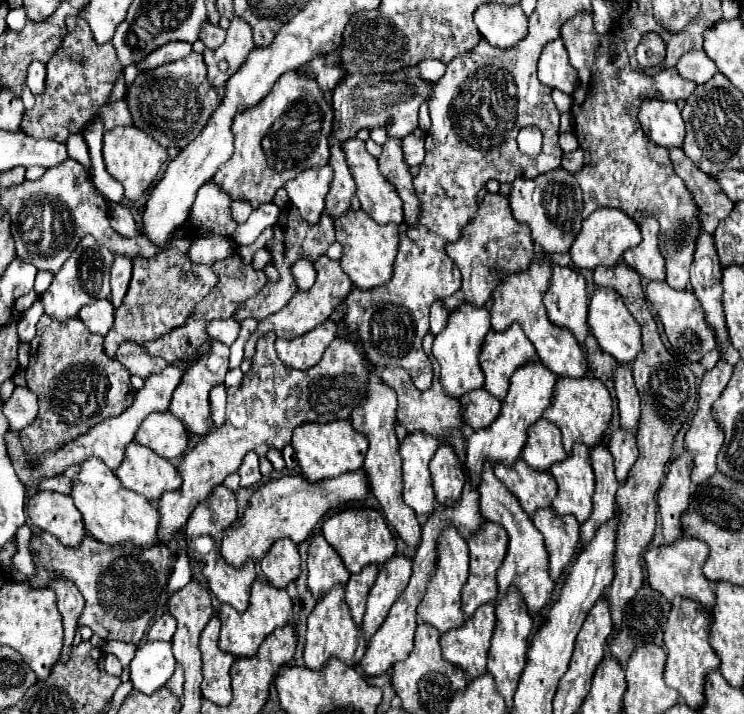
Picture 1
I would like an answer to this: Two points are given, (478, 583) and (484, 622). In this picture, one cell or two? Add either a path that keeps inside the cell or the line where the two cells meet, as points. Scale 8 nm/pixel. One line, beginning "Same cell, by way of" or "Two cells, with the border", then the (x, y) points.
Two cells, with the border (466, 619), (471, 618), (471, 616), (473, 616), (473, 614), (477, 611), (477, 608), (480, 608), (483, 604), (489, 604), (489, 602), (496, 603)

